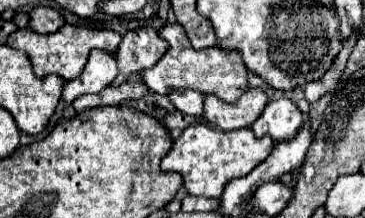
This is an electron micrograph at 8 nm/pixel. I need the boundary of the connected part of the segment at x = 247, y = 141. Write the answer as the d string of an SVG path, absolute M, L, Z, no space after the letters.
M192 123L174 141L170 153L162 159L164 171L176 171L184 177L184 187L190 195L198 197L222 197L224 185L236 177L246 177L256 165L260 165L274 149L272 137L254 137L250 129L238 129L224 133L208 123Z

